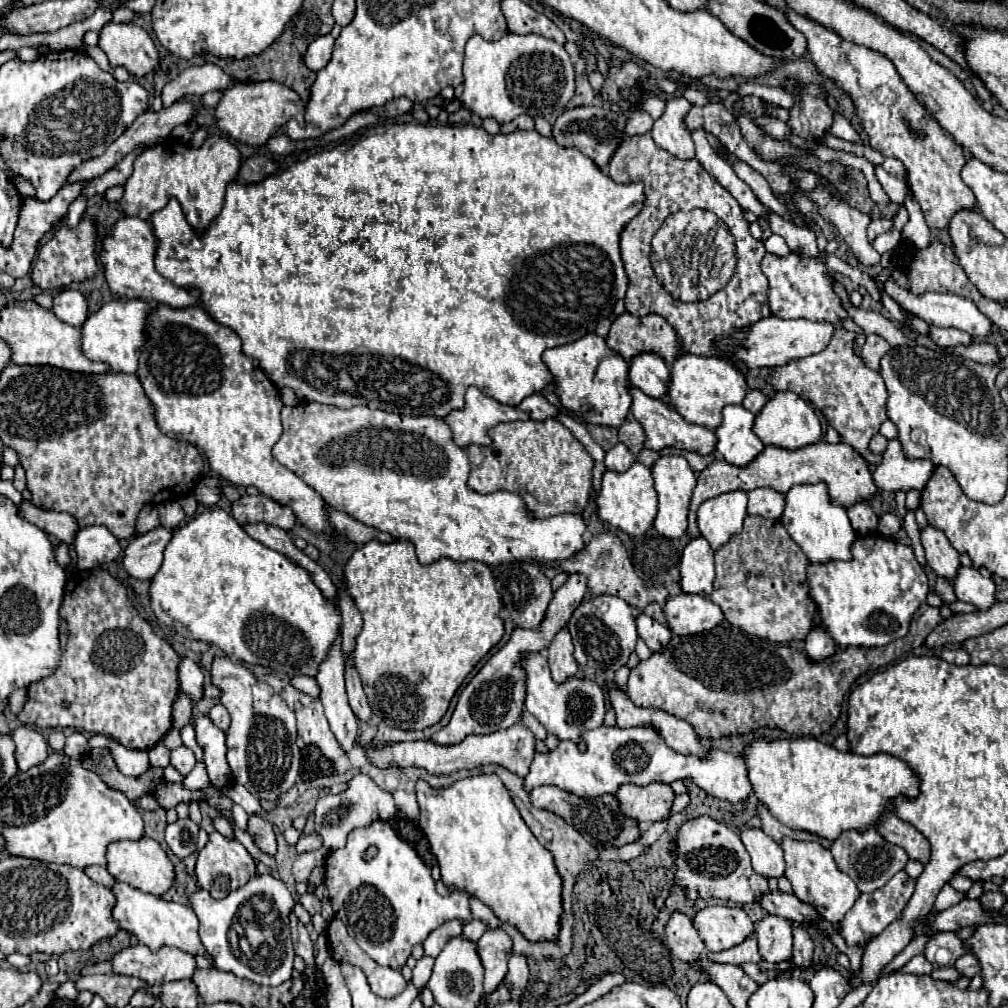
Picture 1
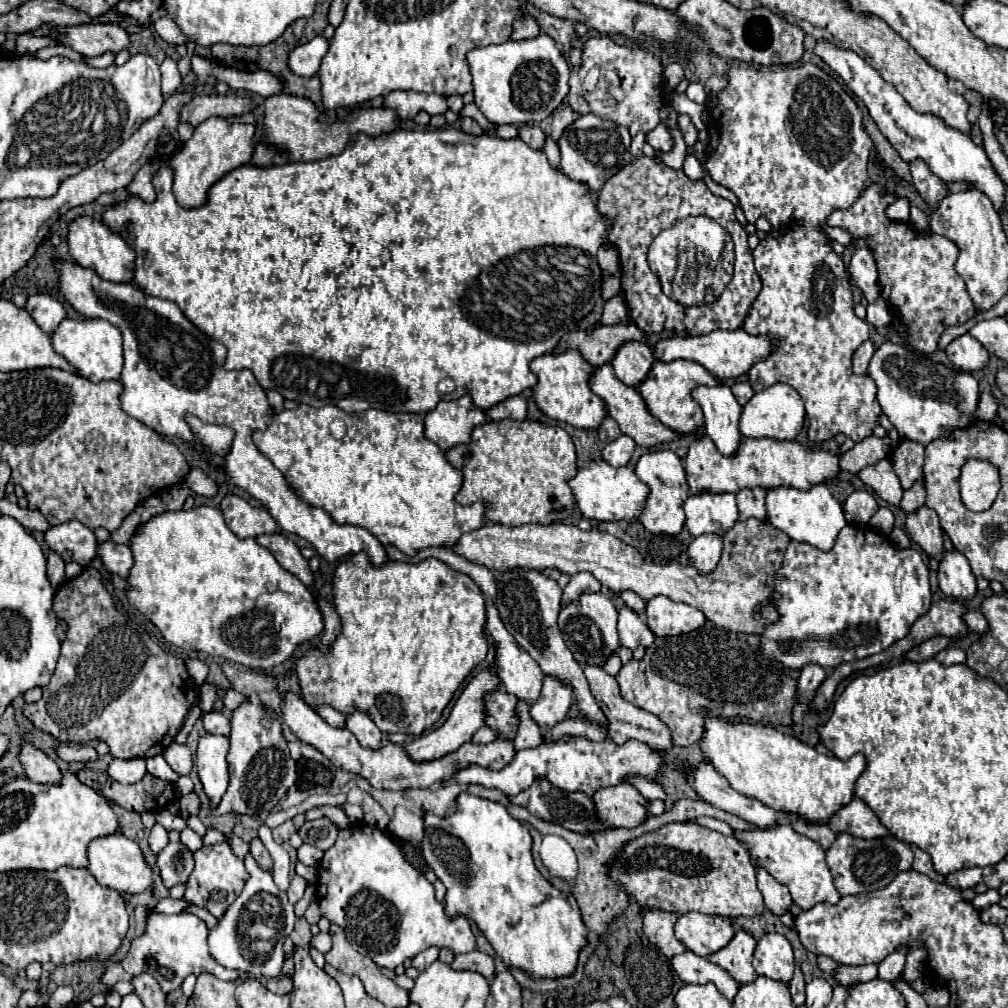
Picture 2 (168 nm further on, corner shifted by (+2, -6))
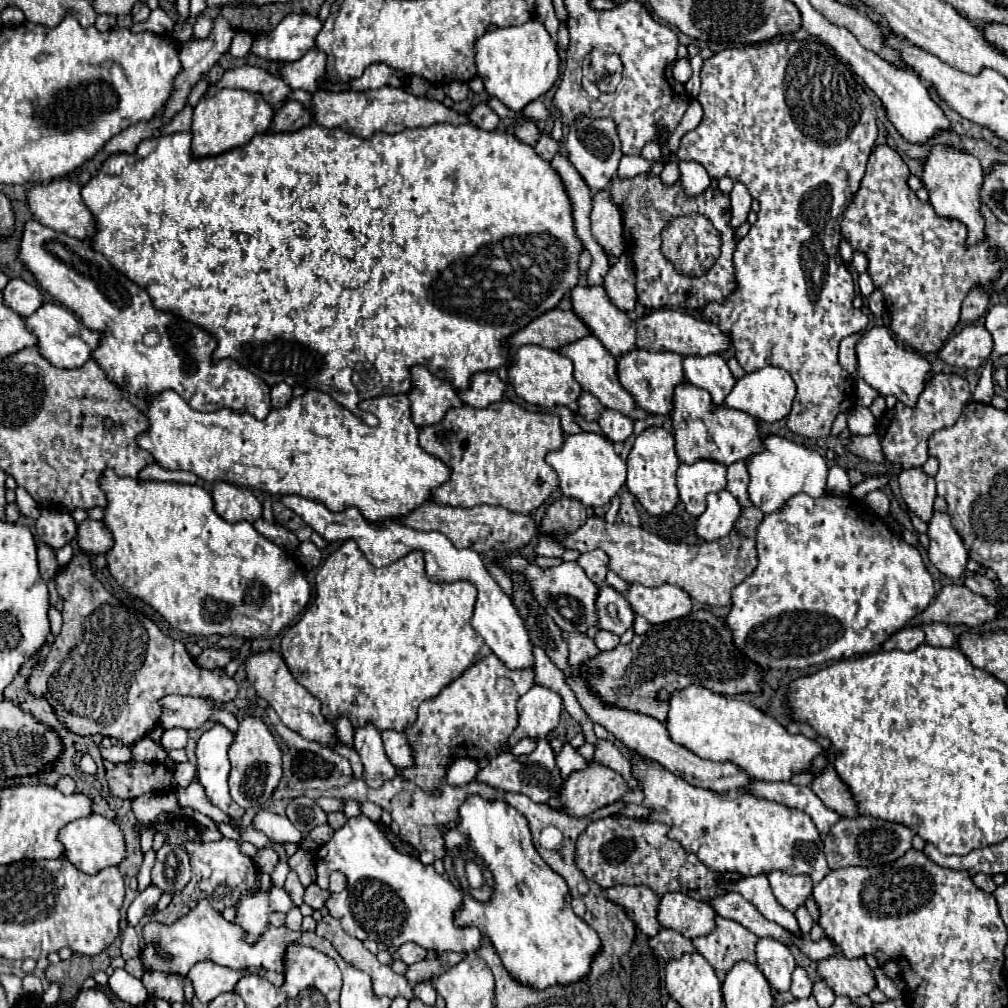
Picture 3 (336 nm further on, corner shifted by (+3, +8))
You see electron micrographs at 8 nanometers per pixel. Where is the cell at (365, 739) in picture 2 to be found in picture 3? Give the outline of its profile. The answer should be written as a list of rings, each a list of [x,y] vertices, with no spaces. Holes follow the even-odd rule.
[[[373,724],[355,728],[353,746],[361,756],[361,762],[365,766],[363,778],[371,788],[379,788],[383,782],[397,776],[397,768],[389,762],[385,754],[381,732]]]

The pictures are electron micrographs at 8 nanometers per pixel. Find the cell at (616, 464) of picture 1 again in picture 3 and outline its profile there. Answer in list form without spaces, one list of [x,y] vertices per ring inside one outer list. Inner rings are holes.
[[[605,410],[599,420],[601,432],[615,444],[623,444],[633,434],[633,420],[617,410]]]

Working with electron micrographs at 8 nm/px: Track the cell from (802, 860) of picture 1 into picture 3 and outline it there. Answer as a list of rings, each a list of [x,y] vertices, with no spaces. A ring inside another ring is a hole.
[[[645,758],[633,764],[633,772],[645,794],[643,804],[653,810],[647,820],[669,824],[669,838],[679,840],[687,852],[697,854],[711,870],[741,872],[743,876],[767,874],[771,870],[807,874],[813,886],[829,872],[821,836],[807,814],[751,794],[717,798],[711,790],[691,786],[657,762]]]

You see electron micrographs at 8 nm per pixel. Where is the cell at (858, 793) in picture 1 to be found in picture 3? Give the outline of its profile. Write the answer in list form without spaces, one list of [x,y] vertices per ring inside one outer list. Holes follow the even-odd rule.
[[[689,686],[685,690],[679,690],[673,694],[667,694],[665,690],[661,690],[659,698],[669,698],[671,708],[669,708],[669,718],[667,718],[665,726],[677,744],[683,744],[697,756],[713,760],[713,762],[735,762],[735,766],[745,770],[751,778],[767,780],[767,782],[791,780],[797,774],[809,772],[813,760],[817,756],[821,756],[821,746],[815,740],[809,740],[803,734],[789,734],[773,716],[757,710],[755,706],[751,706],[747,702],[713,694],[701,686]]]

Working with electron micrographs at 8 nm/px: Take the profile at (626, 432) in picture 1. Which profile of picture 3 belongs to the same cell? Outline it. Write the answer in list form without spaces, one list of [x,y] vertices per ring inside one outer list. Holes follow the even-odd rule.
[[[583,392],[581,398],[579,398],[579,408],[581,408],[581,416],[589,422],[597,422],[599,420],[599,414],[603,414],[605,406],[589,392]]]

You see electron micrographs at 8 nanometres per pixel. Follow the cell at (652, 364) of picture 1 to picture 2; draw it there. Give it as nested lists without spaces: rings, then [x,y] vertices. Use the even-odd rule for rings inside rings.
[[[624,342],[618,352],[612,358],[612,368],[616,372],[616,376],[628,384],[628,386],[636,386],[640,384],[640,380],[644,380],[644,376],[648,376],[648,368],[652,368],[654,364],[654,356],[652,350],[648,348],[648,344],[644,342]]]

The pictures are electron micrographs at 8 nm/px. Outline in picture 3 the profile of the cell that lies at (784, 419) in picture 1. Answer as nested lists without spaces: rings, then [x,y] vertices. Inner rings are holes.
[[[767,366],[763,370],[745,374],[741,380],[737,380],[733,390],[725,398],[725,406],[751,414],[753,418],[757,418],[761,422],[777,422],[777,420],[787,418],[787,414],[791,412],[793,400],[795,400],[795,382],[793,382],[791,374],[787,374],[787,370]]]

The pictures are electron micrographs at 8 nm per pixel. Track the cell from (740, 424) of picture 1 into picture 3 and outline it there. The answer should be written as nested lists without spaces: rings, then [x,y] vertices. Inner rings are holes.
[[[717,354],[687,356],[683,358],[683,370],[689,384],[693,384],[693,372],[703,372],[697,388],[703,388],[711,394],[713,406],[723,406],[723,398],[727,398],[731,386],[735,386],[735,378],[727,368],[727,362]]]

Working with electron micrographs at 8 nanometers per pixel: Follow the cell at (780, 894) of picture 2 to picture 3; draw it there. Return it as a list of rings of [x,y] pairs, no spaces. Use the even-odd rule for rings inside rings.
[[[773,870],[771,874],[767,874],[767,880],[771,884],[771,890],[777,898],[777,902],[787,908],[787,910],[797,910],[799,906],[803,906],[805,898],[811,896],[811,880],[809,876],[791,876],[787,872],[779,872],[779,870]]]

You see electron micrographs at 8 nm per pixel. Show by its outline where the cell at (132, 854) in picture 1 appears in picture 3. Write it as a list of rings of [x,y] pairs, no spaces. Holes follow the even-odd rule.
[[[91,814],[87,818],[79,818],[79,820],[71,822],[71,824],[67,824],[61,830],[59,838],[61,838],[63,846],[65,846],[65,858],[69,862],[73,862],[85,874],[97,874],[103,868],[119,866],[127,856],[125,836],[123,836],[119,824],[105,818],[105,816],[99,816],[99,814]]]

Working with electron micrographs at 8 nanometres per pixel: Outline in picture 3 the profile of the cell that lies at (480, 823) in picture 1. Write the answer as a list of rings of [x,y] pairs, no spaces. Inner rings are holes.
[[[473,794],[459,808],[459,822],[445,826],[441,836],[445,840],[445,872],[449,882],[463,894],[463,904],[455,912],[457,926],[477,926],[493,942],[511,976],[537,990],[553,984],[571,984],[587,976],[601,940],[573,912],[567,882],[537,854],[523,814],[501,798],[487,800]],[[467,862],[479,866],[489,898],[481,900],[475,896],[467,874],[463,876]]]

